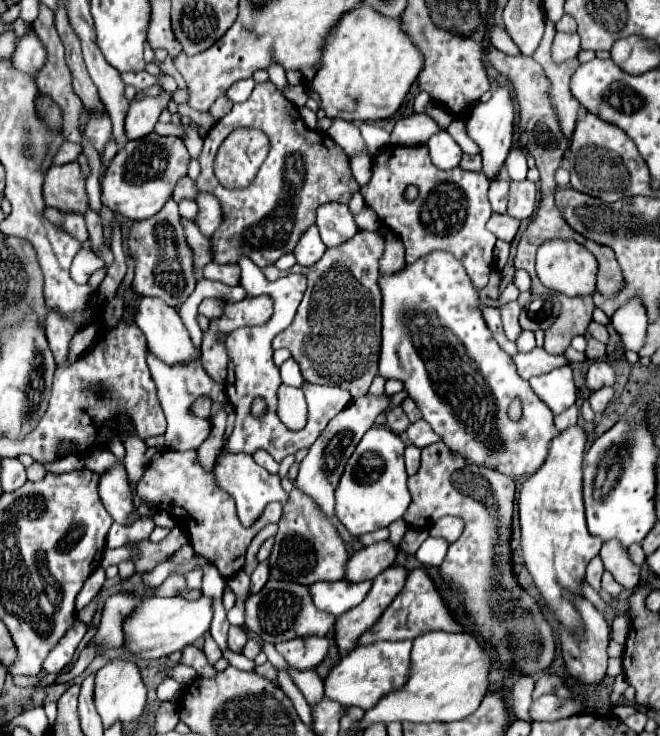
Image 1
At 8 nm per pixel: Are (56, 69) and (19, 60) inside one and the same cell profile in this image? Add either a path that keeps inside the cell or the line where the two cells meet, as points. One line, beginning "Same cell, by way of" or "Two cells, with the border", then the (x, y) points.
Two cells, with the border (33, 31), (38, 35), (40, 42), (42, 42), (44, 48), (46, 49), (46, 59), (44, 65), (38, 70), (38, 73), (35, 75), (35, 77)

